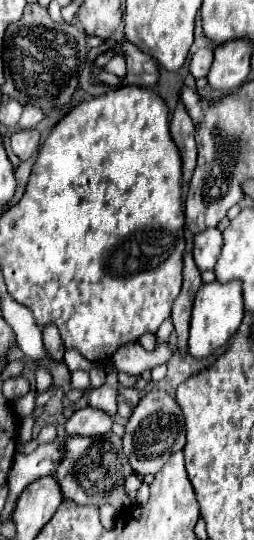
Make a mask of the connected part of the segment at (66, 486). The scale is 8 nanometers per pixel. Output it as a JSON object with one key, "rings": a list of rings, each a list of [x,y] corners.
{"rings":[[[116,434],[104,436],[68,436],[64,440],[64,458],[54,470],[54,478],[64,494],[64,498],[76,504],[102,506],[106,502],[114,504],[118,510],[128,508],[132,502],[124,490],[124,478],[130,474],[126,456],[122,454],[122,442]]]}

